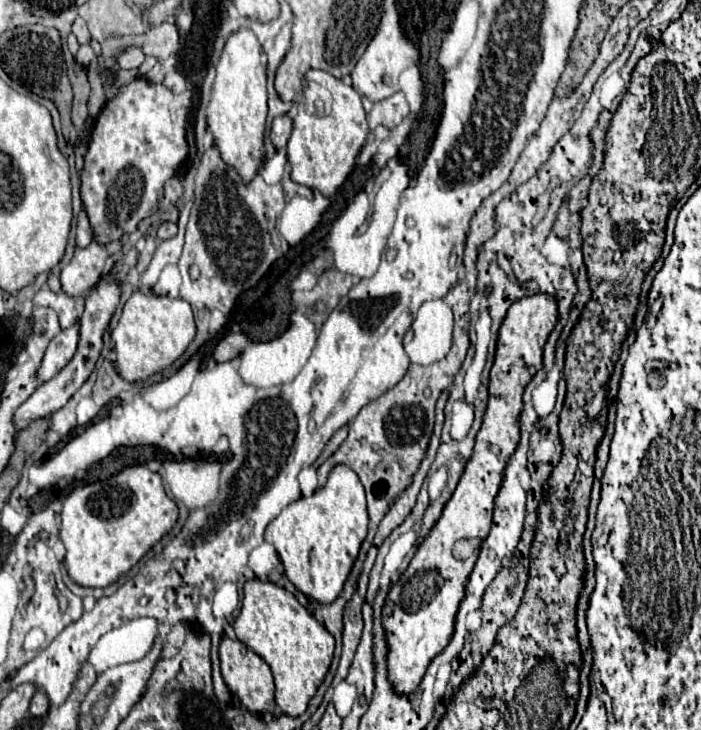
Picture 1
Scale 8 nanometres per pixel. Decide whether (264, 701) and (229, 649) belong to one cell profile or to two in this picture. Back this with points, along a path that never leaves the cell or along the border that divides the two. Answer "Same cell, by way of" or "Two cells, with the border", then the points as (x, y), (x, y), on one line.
Same cell, by way of (266, 695), (251, 676)

